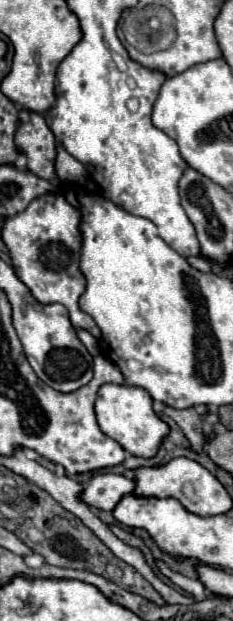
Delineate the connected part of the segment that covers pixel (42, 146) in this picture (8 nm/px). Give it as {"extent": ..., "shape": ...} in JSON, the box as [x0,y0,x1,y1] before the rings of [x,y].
{"extent":[16,113,58,183],"shape":[[[30,113],[26,123],[18,125],[16,145],[28,159],[28,169],[52,183],[58,183],[54,173],[56,159],[56,137],[48,129],[44,117],[40,113]]]}

